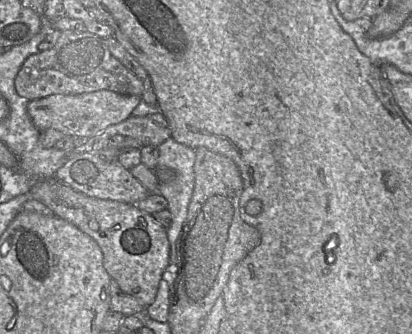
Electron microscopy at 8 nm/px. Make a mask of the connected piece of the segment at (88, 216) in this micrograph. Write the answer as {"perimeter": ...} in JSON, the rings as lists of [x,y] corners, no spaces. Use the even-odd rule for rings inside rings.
{"perimeter":[[[56,178],[39,181],[29,193],[32,199],[47,206],[55,216],[74,225],[98,244],[103,254],[103,266],[109,276],[117,282],[121,291],[133,296],[145,307],[154,302],[163,274],[170,264],[170,259],[166,229],[156,222],[153,216],[138,210],[133,204],[89,197]]]}

